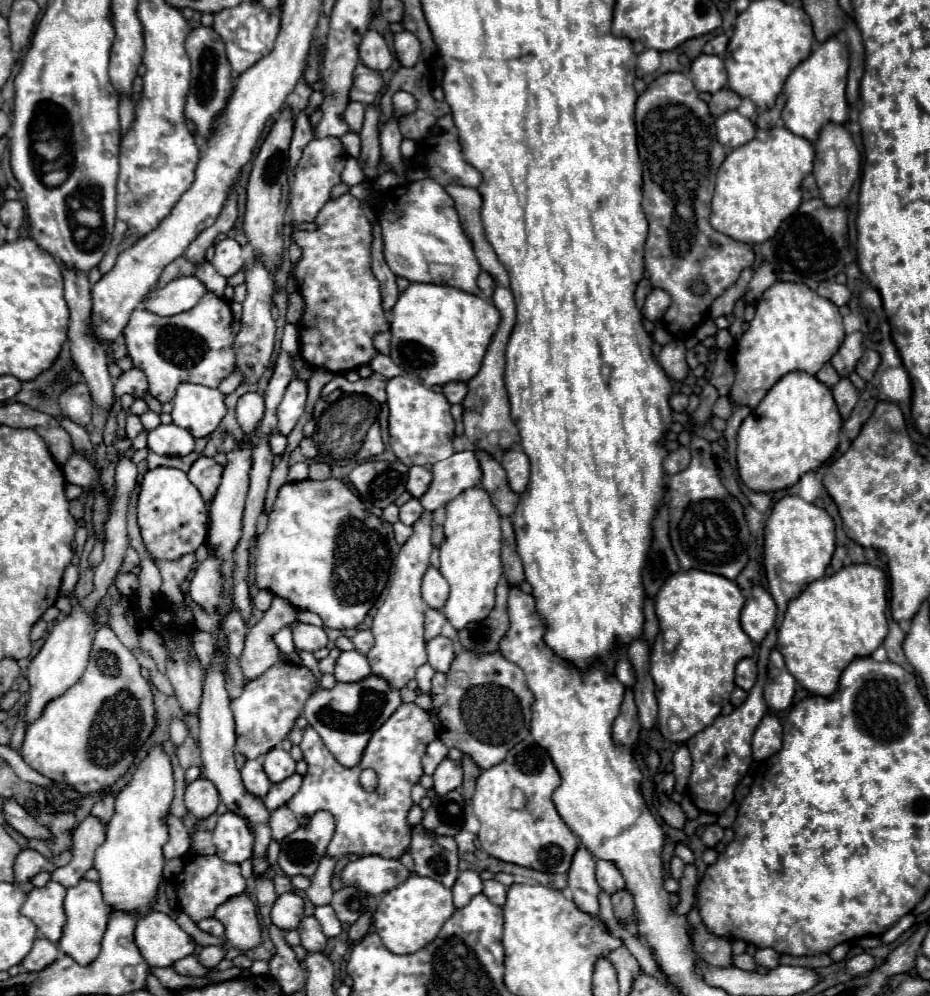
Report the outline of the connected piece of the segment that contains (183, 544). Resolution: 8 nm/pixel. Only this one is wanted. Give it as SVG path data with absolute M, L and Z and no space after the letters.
M154 468L146 472L140 484L138 526L152 558L176 560L188 552L196 552L196 548L206 540L208 508L186 472L178 468Z

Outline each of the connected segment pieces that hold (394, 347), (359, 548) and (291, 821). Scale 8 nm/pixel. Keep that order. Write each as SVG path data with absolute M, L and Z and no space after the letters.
M412 282L404 292L400 292L392 308L390 358L406 374L416 376L426 386L434 386L434 384L442 386L448 382L468 382L480 370L482 358L486 354L486 348L498 324L500 324L500 312L494 308L492 302L486 302L480 296L468 294L448 284Z
M328 478L328 480L302 480L302 482L286 482L280 492L278 492L278 498L274 502L274 508L268 516L268 528L264 530L262 536L258 536L256 540L256 556L254 556L254 574L256 574L256 586L260 590L270 590L272 594L276 596L282 596L286 598L294 608L298 610L312 610L316 612L324 626L328 628L338 628L338 630L344 630L344 628L356 628L368 614L368 610L374 606L374 602L378 600L380 592L384 590L386 586L386 580L388 580L388 570L390 570L390 564L392 564L392 556L394 556L394 548L396 548L396 540L394 540L394 532L392 532L392 526L388 522L382 522L378 520L372 512L368 512L364 508L364 504L360 502L360 498L340 480L336 478Z
M280 806L280 808L276 808L276 812L270 814L270 830L272 830L274 840L286 838L296 828L298 828L298 820L288 806Z

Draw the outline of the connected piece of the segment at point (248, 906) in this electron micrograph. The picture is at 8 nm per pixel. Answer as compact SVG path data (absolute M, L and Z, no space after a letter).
M248 894L232 896L216 908L214 918L226 926L226 940L230 946L240 950L250 950L260 944L260 926L256 918L256 906Z

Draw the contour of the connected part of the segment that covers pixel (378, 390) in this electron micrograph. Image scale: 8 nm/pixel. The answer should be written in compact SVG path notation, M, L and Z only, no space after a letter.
M336 376L332 382L326 384L326 388L321 391L321 395L327 398L330 392L333 392L336 388L342 388L344 392L360 392L360 394L366 394L366 396L378 400L378 402L386 402L384 386L386 386L386 382L382 378L378 378L378 376L360 378L358 382L348 382L346 378Z

